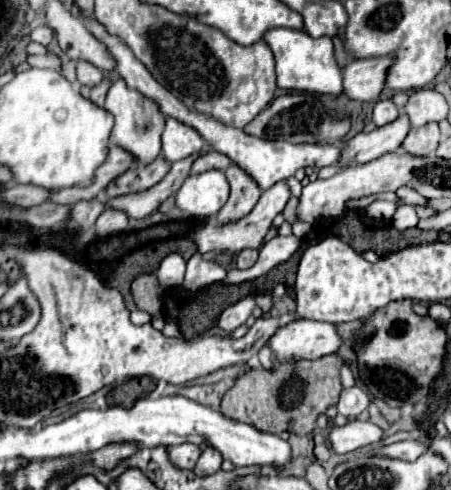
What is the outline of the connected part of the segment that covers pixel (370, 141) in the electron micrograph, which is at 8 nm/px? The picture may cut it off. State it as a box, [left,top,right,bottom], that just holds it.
[337,114,409,168]

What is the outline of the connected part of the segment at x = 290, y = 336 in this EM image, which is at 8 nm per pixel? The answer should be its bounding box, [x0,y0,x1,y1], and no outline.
[267,320,341,362]

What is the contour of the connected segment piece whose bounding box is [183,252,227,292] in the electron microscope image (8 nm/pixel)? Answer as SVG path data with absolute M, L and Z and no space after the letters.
M195 252L189 260L187 260L187 274L185 274L185 282L183 286L187 290L199 290L207 284L213 284L213 282L221 282L225 280L227 276L227 270L217 264L217 262L207 262L201 258L199 252Z

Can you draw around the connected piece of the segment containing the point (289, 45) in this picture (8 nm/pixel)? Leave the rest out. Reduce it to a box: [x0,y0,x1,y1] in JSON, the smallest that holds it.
[263,28,343,96]

